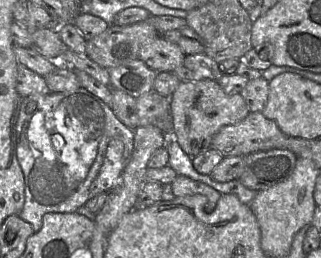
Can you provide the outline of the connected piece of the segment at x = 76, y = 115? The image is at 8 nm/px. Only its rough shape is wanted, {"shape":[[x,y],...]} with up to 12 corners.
{"shape":[[84,87],[21,99],[35,232],[121,182],[134,129]]}

